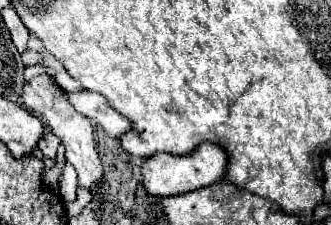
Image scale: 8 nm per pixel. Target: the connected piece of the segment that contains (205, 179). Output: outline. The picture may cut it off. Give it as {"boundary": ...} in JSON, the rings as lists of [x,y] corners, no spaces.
{"boundary":[[[202,142],[198,148],[194,148],[190,154],[184,154],[184,156],[174,156],[166,152],[150,156],[142,166],[142,182],[146,192],[152,196],[186,194],[186,192],[194,192],[198,188],[210,186],[214,182],[222,182],[226,164],[228,164],[228,154],[222,146],[212,142]]]}

